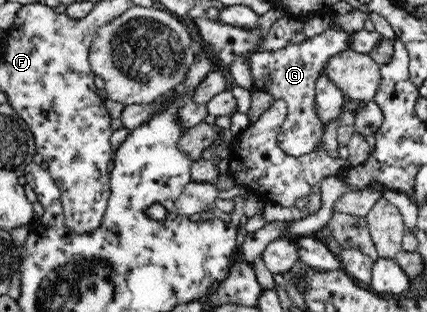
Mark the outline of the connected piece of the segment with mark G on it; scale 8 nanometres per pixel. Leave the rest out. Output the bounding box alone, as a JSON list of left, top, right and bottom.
[247,27,351,157]

